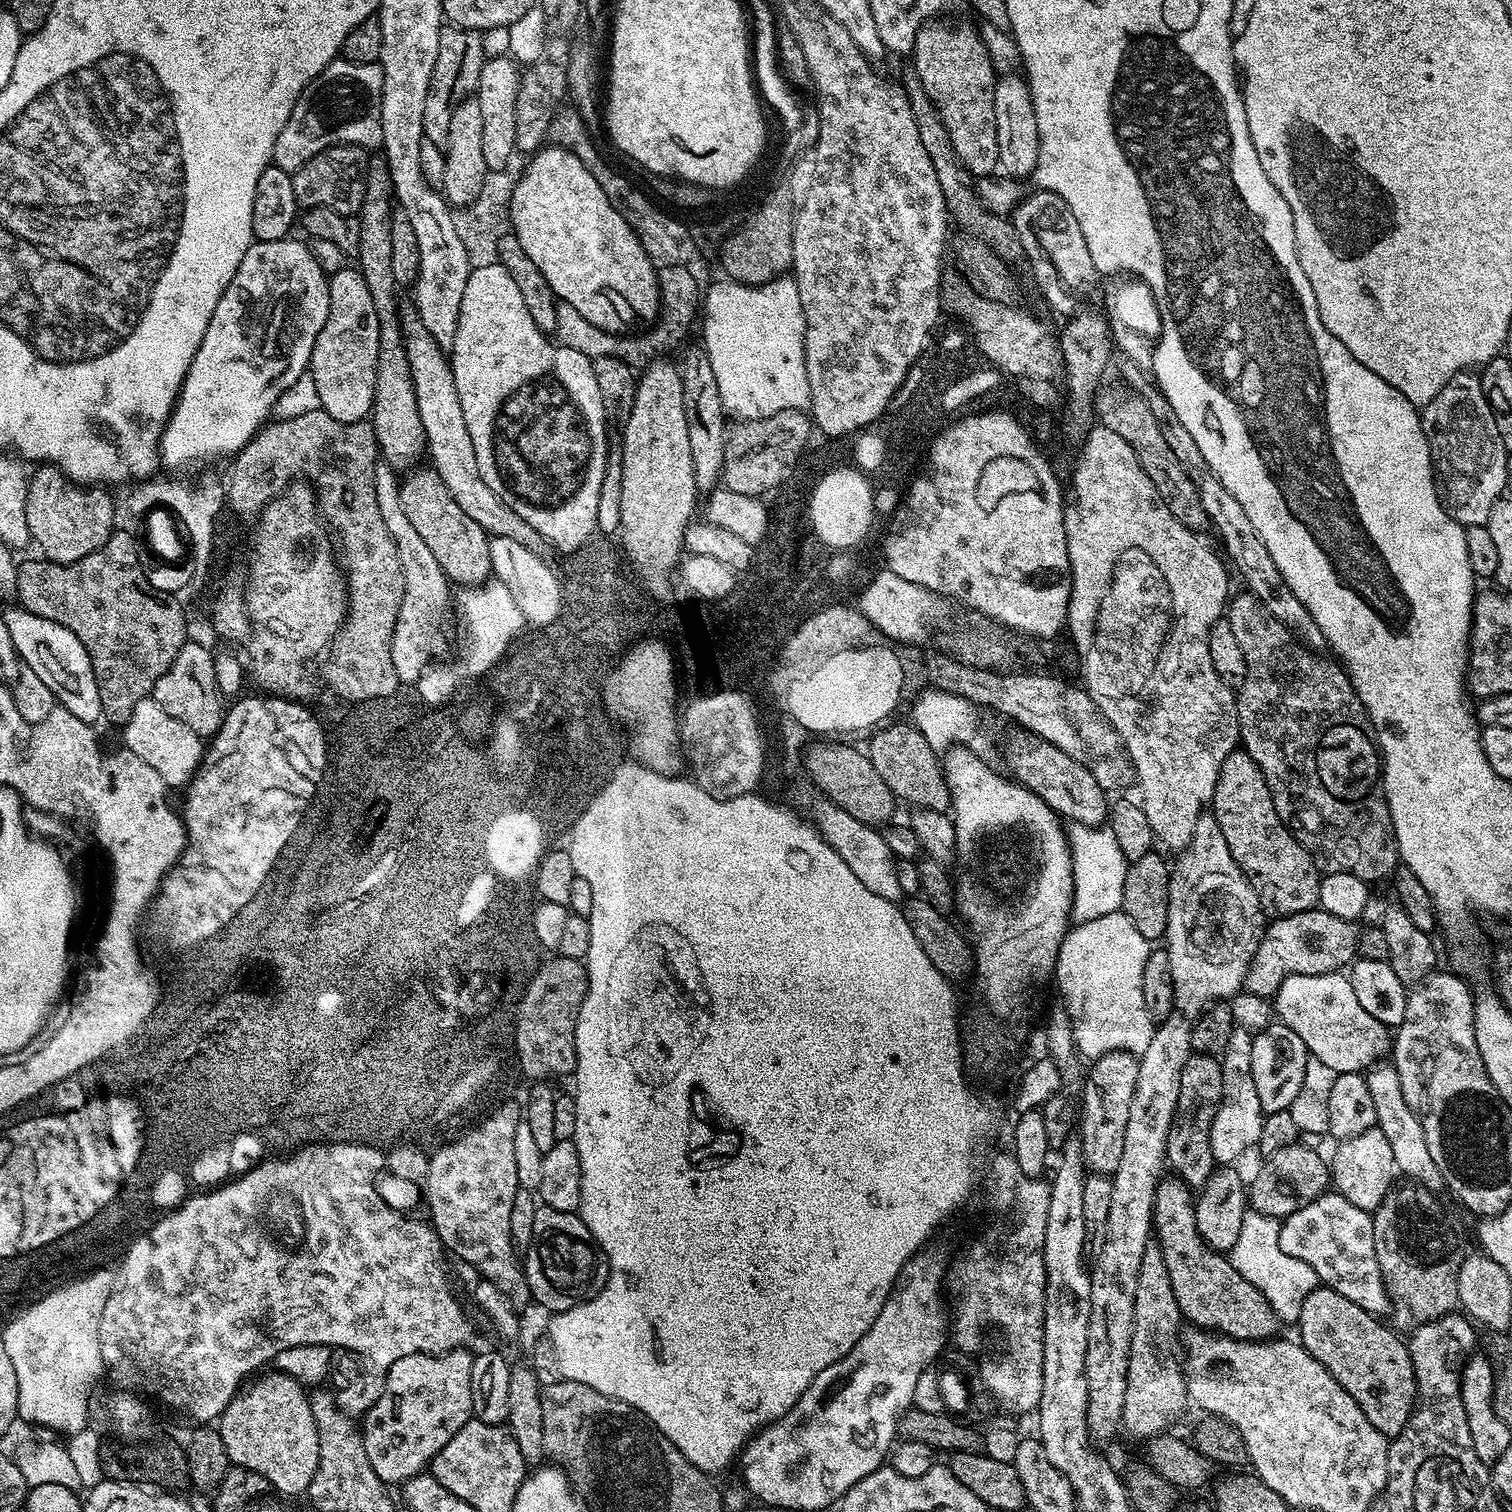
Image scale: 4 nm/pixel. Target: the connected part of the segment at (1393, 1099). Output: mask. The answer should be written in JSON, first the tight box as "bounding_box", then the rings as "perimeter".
{"bounding_box":[1366,1062,1444,1190],"perimeter":[[[1381,1062],[1371,1069],[1366,1076],[1370,1088],[1370,1098],[1374,1101],[1376,1127],[1380,1128],[1390,1142],[1391,1153],[1394,1154],[1396,1172],[1409,1181],[1421,1184],[1424,1188],[1433,1190],[1443,1185],[1444,1179],[1434,1166],[1434,1158],[1430,1158],[1430,1150],[1426,1147],[1426,1134],[1422,1134],[1422,1122],[1406,1106],[1406,1098],[1402,1095],[1402,1081],[1398,1079],[1398,1070],[1391,1063]]]}

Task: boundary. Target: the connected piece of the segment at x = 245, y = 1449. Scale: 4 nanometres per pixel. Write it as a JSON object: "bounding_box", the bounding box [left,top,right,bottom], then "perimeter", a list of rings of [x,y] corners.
{"bounding_box":[218,1370,318,1497],"perimeter":[[[275,1370],[269,1372],[269,1376],[256,1378],[261,1380],[253,1379],[247,1385],[248,1389],[245,1387],[229,1402],[224,1413],[218,1417],[218,1431],[226,1446],[228,1459],[235,1467],[262,1474],[273,1493],[303,1497],[318,1470],[318,1430],[310,1410],[309,1393],[305,1385],[298,1383],[293,1376]]]}

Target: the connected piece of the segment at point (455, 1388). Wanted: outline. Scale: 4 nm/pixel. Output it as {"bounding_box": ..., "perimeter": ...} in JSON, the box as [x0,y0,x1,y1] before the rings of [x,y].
{"bounding_box":[362,1349,473,1486],"perimeter":[[[456,1349],[443,1356],[430,1356],[428,1354],[410,1354],[406,1358],[398,1358],[398,1362],[394,1362],[386,1369],[384,1376],[384,1389],[378,1398],[378,1402],[374,1402],[374,1406],[362,1417],[362,1431],[364,1433],[364,1445],[366,1446],[366,1458],[370,1458],[370,1466],[374,1466],[374,1474],[378,1474],[378,1478],[386,1486],[403,1485],[405,1480],[421,1475],[431,1465],[432,1459],[438,1454],[438,1450],[442,1450],[442,1446],[446,1446],[446,1442],[450,1442],[450,1438],[454,1438],[454,1434],[458,1434],[458,1430],[462,1430],[462,1426],[466,1426],[468,1420],[473,1419],[472,1415],[472,1399],[470,1398],[470,1374],[472,1373],[473,1353],[468,1353],[467,1349]]]}

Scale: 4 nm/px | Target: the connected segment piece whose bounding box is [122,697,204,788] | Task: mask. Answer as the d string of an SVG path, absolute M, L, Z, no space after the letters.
M151 697L140 699L135 704L131 718L123 725L122 732L125 742L123 745L127 751L133 752L152 769L158 770L160 777L167 779L173 788L185 787L193 773L199 769L204 749L203 739L184 723L166 714Z

